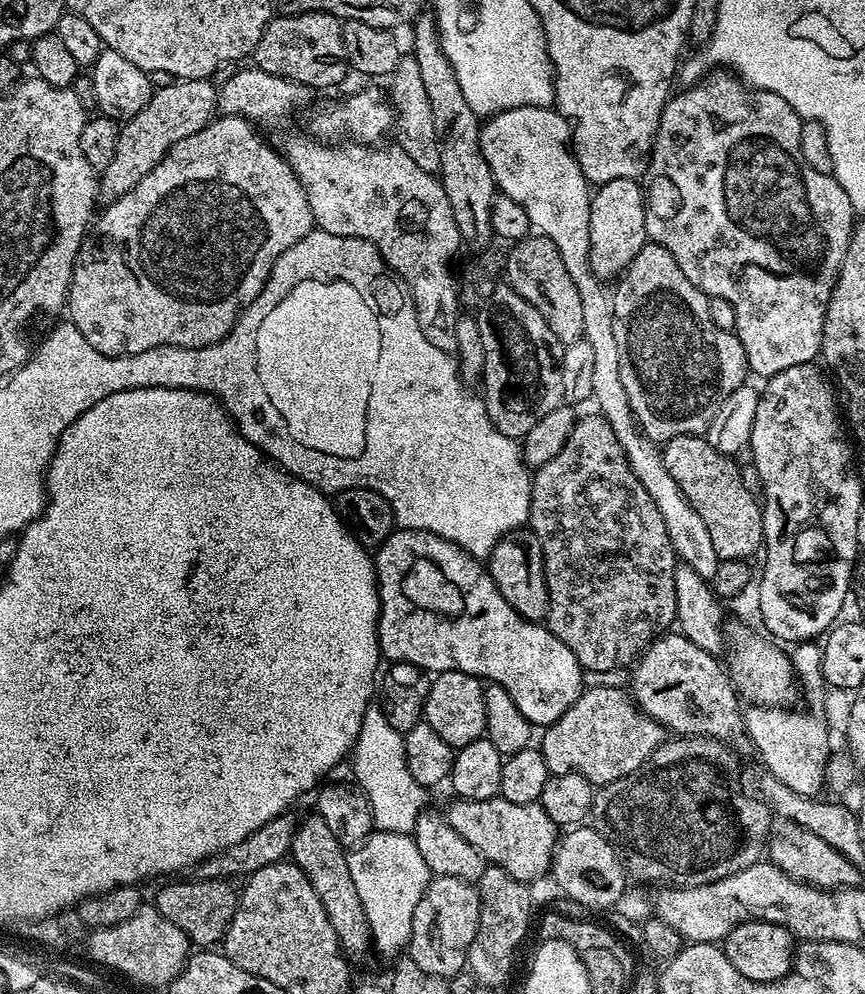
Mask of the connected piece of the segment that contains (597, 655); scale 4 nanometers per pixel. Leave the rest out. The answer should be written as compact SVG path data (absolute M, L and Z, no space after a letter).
M601 414L595 416L581 415L577 419L574 430L570 438L546 462L546 466L535 469L532 478L532 493L530 494L530 514L528 515L531 531L535 532L538 542L542 546L544 555L544 577L548 587L548 614L546 617L546 627L554 633L560 641L578 658L581 669L585 673L605 672L606 670L618 670L635 665L636 661L643 656L644 651L649 648L658 636L665 635L669 631L668 627L676 624L676 599L674 598L674 570L678 559L675 550L671 546L670 534L666 530L666 522L662 514L658 512L658 506L649 498L647 490L635 477L627 461L626 454L622 446L614 436L609 422Z

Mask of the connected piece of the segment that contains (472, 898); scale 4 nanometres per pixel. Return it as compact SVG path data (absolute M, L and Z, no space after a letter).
M445 876L429 879L428 888L414 910L410 959L418 962L426 974L447 978L463 972L479 925L480 893L475 883Z

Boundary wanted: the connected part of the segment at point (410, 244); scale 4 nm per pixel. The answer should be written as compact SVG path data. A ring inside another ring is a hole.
M296 132L285 138L282 155L306 190L306 202L310 202L313 225L326 234L370 241L412 297L418 326L422 334L426 334L426 342L438 346L438 350L443 352L455 353L458 280L454 272L452 276L452 259L462 245L462 237L454 222L446 190L433 173L422 170L422 166L417 166L410 154L398 146L380 147L384 146L369 146L363 142L325 142Z

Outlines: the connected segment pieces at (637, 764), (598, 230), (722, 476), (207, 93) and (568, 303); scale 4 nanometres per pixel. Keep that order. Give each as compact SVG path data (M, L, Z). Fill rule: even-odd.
M585 687L562 718L543 729L544 741L538 744L551 775L582 774L594 786L603 786L634 774L659 750L666 739L664 725L640 709L623 688Z
M614 178L614 182L599 185L591 193L590 202L590 270L601 282L615 281L634 262L634 258L649 243L646 230L646 192L630 178Z
M703 435L675 436L662 444L663 457L670 475L682 490L682 494L689 500L690 506L698 512L702 521L710 532L711 541L720 560L748 560L752 555L761 551L764 542L764 513L759 499L752 497L750 489L744 485L745 474L735 463L733 457L726 453L719 453L710 446Z
M211 79L185 80L175 82L166 89L155 90L152 97L146 102L146 106L142 106L142 110L138 110L138 114L123 121L114 156L98 172L98 200L101 205L110 205L118 198L122 198L122 194L134 190L134 186L138 186L138 182L142 182L142 178L146 178L146 174L150 174L150 170L154 170L154 166L158 166L158 162L162 162L164 155L178 142L182 142L182 138L190 138L190 134L198 134L198 130L202 130L208 125L208 121L213 119L218 112L216 107L218 88L215 83L213 85L212 83Z
M529 234L517 240L507 249L504 262L504 276L509 288L512 288L546 318L546 326L554 330L556 339L567 346L584 335L582 322L582 303L574 281L562 262L558 246L550 238L539 234Z

